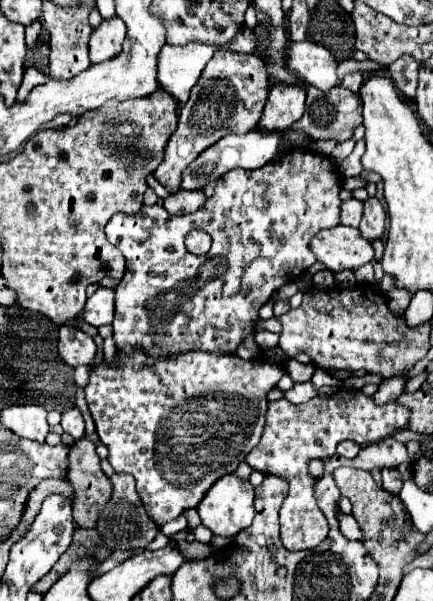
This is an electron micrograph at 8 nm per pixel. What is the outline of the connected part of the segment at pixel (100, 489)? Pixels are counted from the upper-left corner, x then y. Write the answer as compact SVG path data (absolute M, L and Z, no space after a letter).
M79 440L69 458L69 482L75 488L73 518L81 528L95 528L95 522L111 496L111 480L99 466L93 442Z

